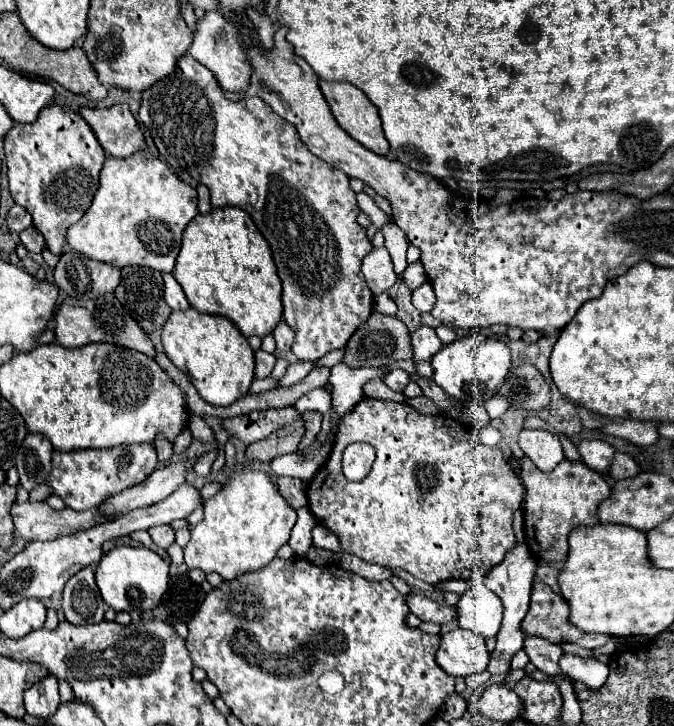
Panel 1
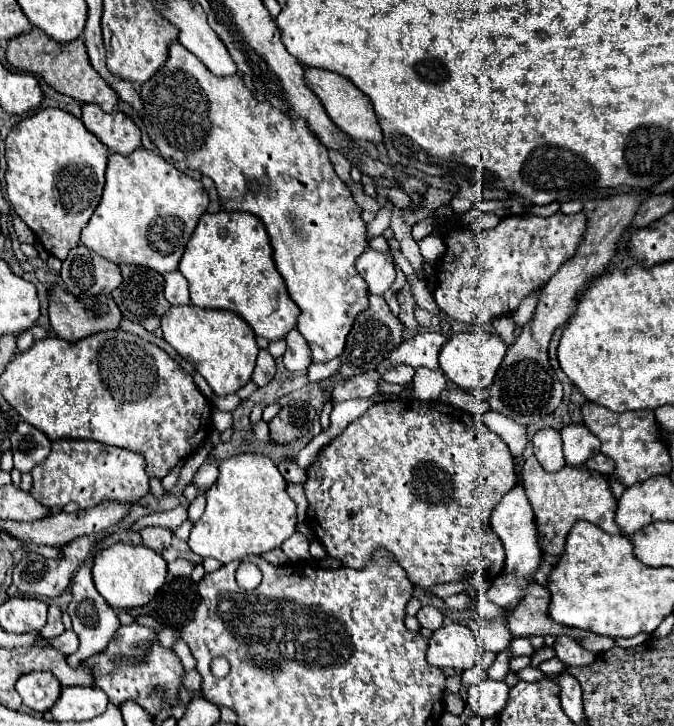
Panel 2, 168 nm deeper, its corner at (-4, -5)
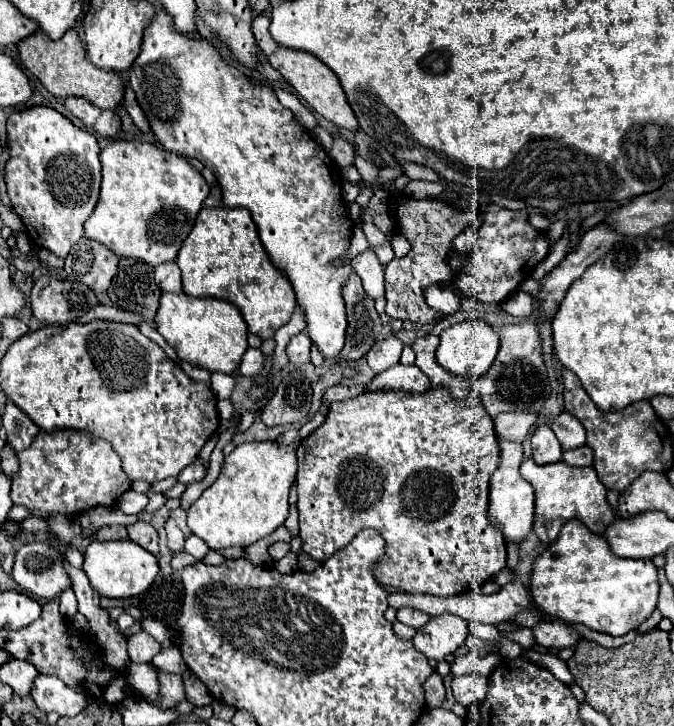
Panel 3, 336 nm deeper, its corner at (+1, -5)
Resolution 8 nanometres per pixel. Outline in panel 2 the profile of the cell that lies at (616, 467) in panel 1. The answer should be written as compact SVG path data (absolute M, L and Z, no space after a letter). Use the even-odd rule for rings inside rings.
M597 453L597 455L593 455L593 457L589 457L589 459L585 461L585 467L587 467L587 469L591 469L591 471L597 471L597 473L609 475L609 473L613 473L615 463L613 463L607 455Z

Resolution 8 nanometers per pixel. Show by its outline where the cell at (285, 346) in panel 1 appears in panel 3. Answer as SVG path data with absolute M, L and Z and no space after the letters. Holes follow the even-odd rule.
M298 333L290 339L288 347L286 347L286 355L288 355L288 361L296 367L300 365L306 365L310 363L310 347L312 347L312 341L306 333Z

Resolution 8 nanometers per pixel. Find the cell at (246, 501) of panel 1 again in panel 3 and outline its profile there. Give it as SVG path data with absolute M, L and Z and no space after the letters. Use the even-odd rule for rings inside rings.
M274 441L264 443L242 443L234 447L230 455L224 457L218 479L200 495L200 499L188 509L188 527L200 537L212 551L222 551L226 547L248 547L262 537L276 531L288 517L288 489L296 477L296 449L298 443L278 447Z

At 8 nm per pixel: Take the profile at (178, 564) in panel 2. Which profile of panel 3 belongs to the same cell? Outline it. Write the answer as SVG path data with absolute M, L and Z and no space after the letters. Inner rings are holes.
M168 521L168 523L166 523L166 533L168 533L168 549L170 549L170 553L174 555L174 553L184 551L184 541L186 541L186 537L184 537L184 533L176 527L174 521Z

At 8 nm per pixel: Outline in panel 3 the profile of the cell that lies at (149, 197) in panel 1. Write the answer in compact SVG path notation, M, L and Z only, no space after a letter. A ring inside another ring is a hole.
M122 139L110 141L100 153L100 163L102 163L100 201L96 203L94 213L84 223L84 235L110 247L112 253L118 257L142 259L152 267L174 261L184 239L194 227L196 215L202 209L204 199L208 197L208 183L204 181L204 177L192 169L186 157L180 157L176 153L164 151L156 145L142 141Z

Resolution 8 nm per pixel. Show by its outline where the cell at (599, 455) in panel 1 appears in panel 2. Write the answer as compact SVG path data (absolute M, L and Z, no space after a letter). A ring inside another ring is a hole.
M569 423L561 429L563 439L563 453L567 465L583 465L593 451L599 451L599 439L583 425L583 423Z

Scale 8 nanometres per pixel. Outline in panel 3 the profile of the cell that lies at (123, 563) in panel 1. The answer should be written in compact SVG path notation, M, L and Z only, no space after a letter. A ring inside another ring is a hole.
M130 539L90 541L84 551L84 573L88 575L94 591L98 591L102 597L128 599L144 593L160 573L160 567L158 559L152 553L146 553L146 549L134 545Z

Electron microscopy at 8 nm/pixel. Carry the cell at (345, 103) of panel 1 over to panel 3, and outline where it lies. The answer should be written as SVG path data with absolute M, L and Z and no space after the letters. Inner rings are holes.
M260 13L254 17L254 37L258 47L262 49L262 53L266 55L268 63L282 73L282 77L296 89L296 93L316 111L320 113L326 121L332 121L338 129L350 129L350 131L358 131L358 119L354 115L354 111L350 109L350 103L346 99L346 93L338 81L338 77L334 75L332 69L328 69L322 61L318 61L314 55L304 53L304 51L294 51L294 49L286 49L280 47L272 41L270 33L268 33L268 25L270 25L270 17L268 13Z

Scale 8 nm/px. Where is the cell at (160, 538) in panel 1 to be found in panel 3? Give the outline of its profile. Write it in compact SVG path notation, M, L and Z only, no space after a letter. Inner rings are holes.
M136 521L134 525L128 525L126 531L128 531L128 535L130 535L130 539L134 543L138 543L144 549L148 549L156 557L160 555L160 549L158 549L158 533L156 533L156 529L150 523Z

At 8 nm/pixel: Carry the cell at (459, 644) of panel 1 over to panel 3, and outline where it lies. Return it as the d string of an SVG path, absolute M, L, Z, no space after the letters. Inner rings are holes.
M456 615L432 617L430 623L418 629L412 643L428 659L444 659L462 645L466 645L468 623Z

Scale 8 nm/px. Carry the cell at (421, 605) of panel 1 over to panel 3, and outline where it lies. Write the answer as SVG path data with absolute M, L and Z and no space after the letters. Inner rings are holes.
M398 609L398 621L414 627L414 629L420 629L422 625L426 625L426 621L430 621L430 615L428 613L422 613L418 609Z

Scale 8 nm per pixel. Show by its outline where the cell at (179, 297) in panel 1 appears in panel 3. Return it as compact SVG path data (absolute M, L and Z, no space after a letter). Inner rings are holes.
M174 261L162 263L156 267L156 285L164 293L182 293L182 279L180 279L180 269Z

